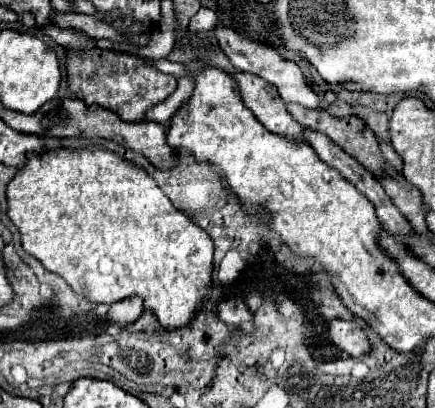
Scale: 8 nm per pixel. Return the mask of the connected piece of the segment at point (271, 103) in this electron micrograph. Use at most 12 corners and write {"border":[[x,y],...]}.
{"border":[[262,77],[234,79],[244,105],[268,131],[302,139],[302,125]]}

